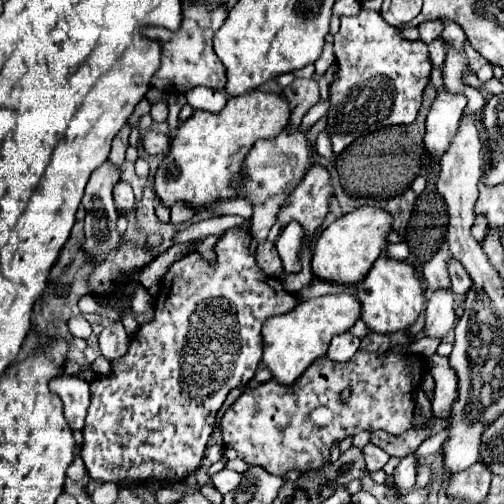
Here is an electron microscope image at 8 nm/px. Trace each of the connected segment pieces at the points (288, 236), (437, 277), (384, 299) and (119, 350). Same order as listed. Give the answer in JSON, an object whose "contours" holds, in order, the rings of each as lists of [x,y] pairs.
{"contours":[[[[298,222],[288,224],[282,234],[276,240],[276,250],[284,262],[284,270],[288,274],[296,274],[300,270],[298,266],[298,244],[304,236],[304,229]]],[[[442,248],[430,262],[428,266],[424,266],[424,280],[428,284],[426,296],[434,294],[436,290],[448,290],[450,288],[450,278],[448,278],[448,270],[446,270],[446,260],[450,258],[448,248]]],[[[382,254],[376,264],[370,268],[370,272],[366,274],[366,278],[358,284],[358,300],[362,302],[362,322],[376,334],[394,334],[394,332],[402,332],[408,330],[420,316],[422,308],[424,308],[424,292],[422,292],[422,284],[420,280],[414,276],[414,268],[406,262],[396,262],[386,258],[386,254]]],[[[120,320],[112,322],[110,326],[106,326],[100,332],[98,340],[100,340],[100,352],[102,352],[102,356],[108,358],[110,362],[118,360],[120,356],[124,356],[126,350],[128,350],[128,344],[130,344],[130,336],[126,334],[126,330],[124,330],[124,326],[122,326]]]]}

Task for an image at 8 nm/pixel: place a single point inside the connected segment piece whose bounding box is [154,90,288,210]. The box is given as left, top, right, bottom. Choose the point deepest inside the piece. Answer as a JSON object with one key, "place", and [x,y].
{"place":[207,152]}

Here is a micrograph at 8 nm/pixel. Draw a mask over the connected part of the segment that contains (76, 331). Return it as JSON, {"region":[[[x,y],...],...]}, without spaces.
{"region":[[[74,316],[68,320],[68,330],[72,336],[78,336],[78,338],[88,338],[92,334],[92,326],[90,322],[84,318],[84,316]]]}

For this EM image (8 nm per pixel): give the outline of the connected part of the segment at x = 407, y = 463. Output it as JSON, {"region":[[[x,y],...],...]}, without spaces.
{"region":[[[406,454],[400,462],[400,466],[394,470],[394,486],[398,488],[412,488],[414,478],[416,478],[416,454]]]}

